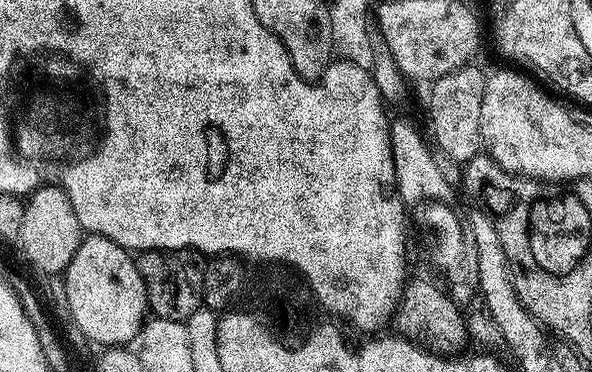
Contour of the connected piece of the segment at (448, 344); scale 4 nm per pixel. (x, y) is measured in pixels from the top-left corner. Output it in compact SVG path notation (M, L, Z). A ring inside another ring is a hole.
M412 279L405 283L400 301L396 303L394 325L396 324L397 329L395 328L395 331L403 339L412 341L426 352L456 354L461 351L459 348L464 343L467 345L470 340L466 316L463 311L460 313L460 308L456 305L459 303L439 283L436 284L431 284L428 280Z

